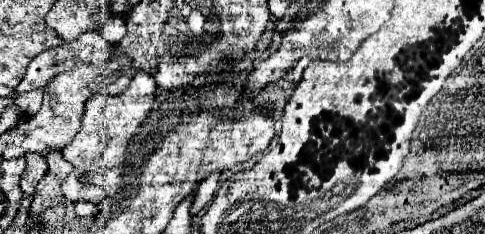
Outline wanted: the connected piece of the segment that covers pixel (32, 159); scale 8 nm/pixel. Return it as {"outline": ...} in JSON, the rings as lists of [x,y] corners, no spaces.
{"outline":[[[26,154],[26,170],[24,170],[24,180],[20,182],[22,184],[22,190],[26,196],[30,196],[36,188],[36,184],[40,182],[40,178],[48,172],[48,164],[46,164],[46,158],[40,156],[40,154]]]}

